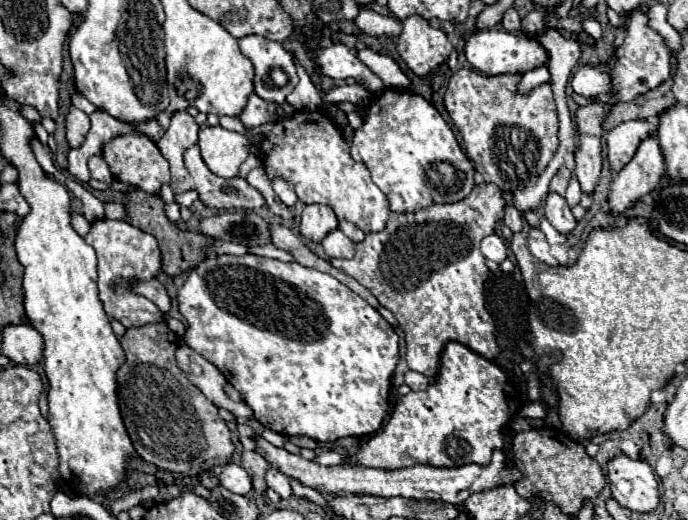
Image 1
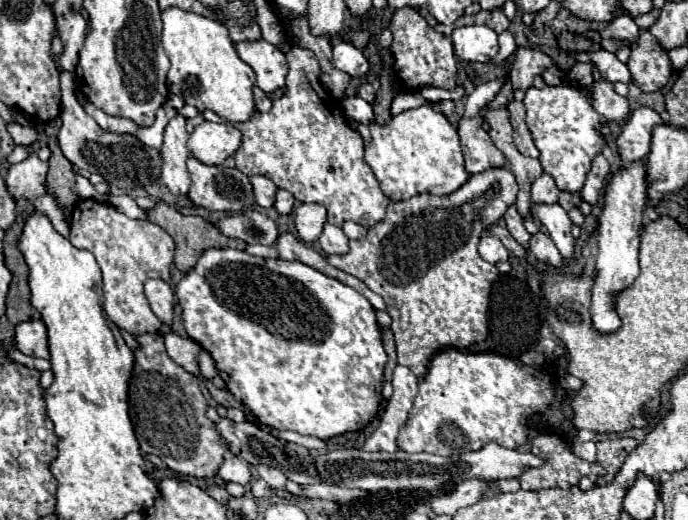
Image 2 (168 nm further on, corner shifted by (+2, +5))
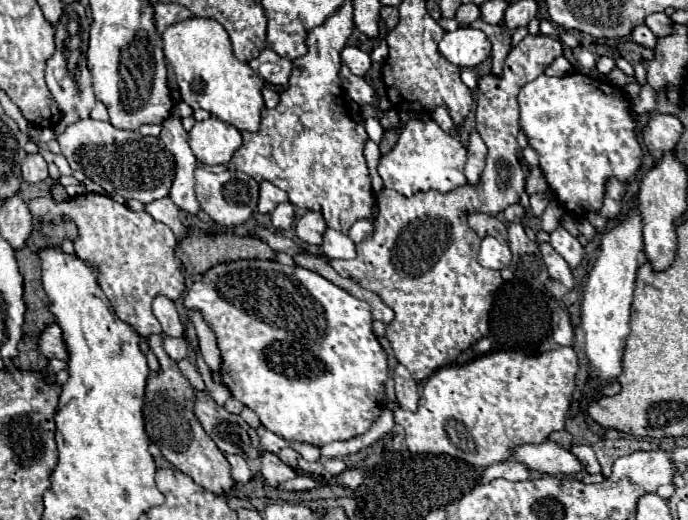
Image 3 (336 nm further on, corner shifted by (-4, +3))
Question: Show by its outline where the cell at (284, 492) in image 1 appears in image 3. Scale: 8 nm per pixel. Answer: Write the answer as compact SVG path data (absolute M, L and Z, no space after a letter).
M264 452L264 456L262 456L262 476L268 480L270 486L278 486L280 482L294 478L296 470L286 466L276 454Z

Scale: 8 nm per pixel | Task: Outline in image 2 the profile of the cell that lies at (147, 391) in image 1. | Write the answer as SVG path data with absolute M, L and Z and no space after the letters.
M146 332L134 338L138 348L134 350L128 406L140 450L144 454L156 454L174 472L196 478L216 476L228 446L214 422L206 416L208 402L202 396L200 378L192 376L170 360L160 332Z

